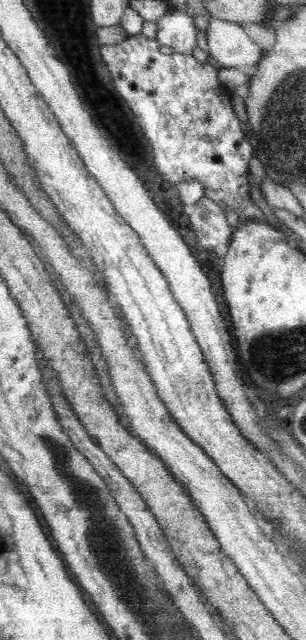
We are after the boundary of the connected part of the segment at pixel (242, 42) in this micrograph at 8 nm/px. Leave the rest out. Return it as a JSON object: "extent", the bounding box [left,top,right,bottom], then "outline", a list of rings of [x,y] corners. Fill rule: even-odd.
{"extent":[206,18,264,67],"outline":[[[211,18],[206,30],[210,56],[223,67],[255,66],[262,59],[264,50],[257,46],[239,23]]]}

